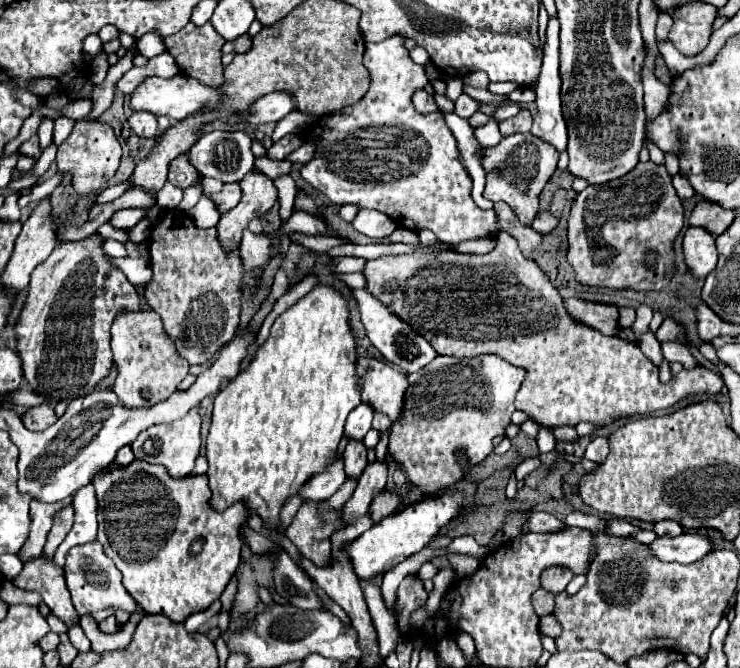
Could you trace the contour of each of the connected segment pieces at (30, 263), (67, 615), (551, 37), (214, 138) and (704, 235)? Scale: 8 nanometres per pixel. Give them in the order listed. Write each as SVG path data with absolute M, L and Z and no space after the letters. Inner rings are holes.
M43 198L31 212L29 220L23 224L23 230L15 242L13 256L3 274L5 284L15 288L15 292L21 292L29 284L35 266L47 260L57 244L59 242L51 220L51 202L49 198Z
M41 554L37 558L27 560L21 574L13 578L13 584L21 590L41 594L43 602L51 608L51 612L67 626L79 622L79 616L71 604L69 590L65 586L63 568L59 568L53 558L49 560L45 554Z
M553 16L553 18L549 18L549 26L547 26L545 58L543 58L543 68L541 68L539 82L537 82L537 100L535 100L537 102L537 114L533 116L531 134L543 138L545 142L553 144L561 152L567 146L567 124L565 124L563 114L561 114L559 88L561 88L561 80L559 80L559 20L557 20L557 16Z
M213 130L203 134L189 150L191 164L203 174L217 178L221 182L239 182L243 176L253 168L255 156L251 152L251 138L245 132L223 132L223 130Z
M689 226L683 238L683 252L685 262L693 270L697 278L705 278L717 264L717 250L715 250L715 236L705 228Z

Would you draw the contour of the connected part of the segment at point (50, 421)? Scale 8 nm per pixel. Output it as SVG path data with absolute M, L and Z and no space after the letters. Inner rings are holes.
M41 404L41 406L29 408L21 418L23 418L23 424L25 424L31 432L43 432L43 430L47 430L49 426L53 426L55 420L57 420L55 410L53 410L49 404Z

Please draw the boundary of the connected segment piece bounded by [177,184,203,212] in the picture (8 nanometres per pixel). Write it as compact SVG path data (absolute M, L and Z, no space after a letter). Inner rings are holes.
M195 184L195 186L189 186L187 190L183 190L185 192L185 196L183 196L183 202L177 206L179 210L183 210L183 212L189 212L197 202L199 202L199 198L201 198L201 194L203 194L203 190L201 190L201 186L199 184Z

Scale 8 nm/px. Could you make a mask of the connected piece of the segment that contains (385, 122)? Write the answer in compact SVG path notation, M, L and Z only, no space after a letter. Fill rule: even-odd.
M399 34L387 40L367 44L363 54L363 64L371 74L369 92L353 106L339 112L323 116L317 124L303 132L305 140L321 138L315 158L301 168L301 176L321 194L325 194L333 204L353 204L359 210L373 208L387 214L397 224L419 232L421 228L431 230L441 242L459 244L465 240L477 240L499 234L499 222L495 210L481 210L471 198L473 180L465 166L459 162L457 140L445 124L443 114L419 114L413 107L411 96L416 90L429 83L425 66L411 60L405 48L405 38Z

